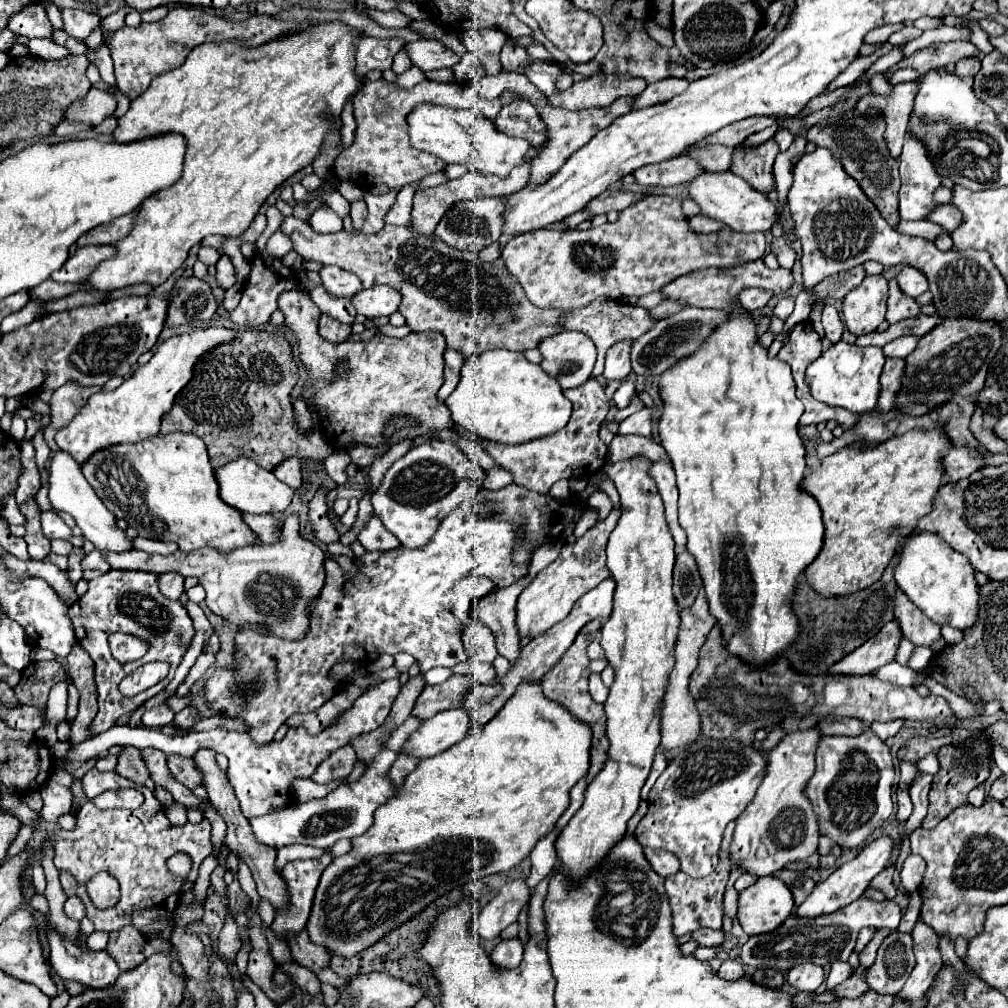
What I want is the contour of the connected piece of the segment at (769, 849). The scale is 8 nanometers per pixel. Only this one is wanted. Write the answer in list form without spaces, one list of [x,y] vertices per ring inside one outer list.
[[[818,725],[788,733],[776,749],[766,755],[762,783],[748,807],[736,819],[736,831],[730,845],[730,857],[736,865],[744,865],[756,877],[772,875],[788,861],[806,861],[818,849],[818,823],[810,801],[804,797],[804,787],[814,773],[816,747],[822,739]]]

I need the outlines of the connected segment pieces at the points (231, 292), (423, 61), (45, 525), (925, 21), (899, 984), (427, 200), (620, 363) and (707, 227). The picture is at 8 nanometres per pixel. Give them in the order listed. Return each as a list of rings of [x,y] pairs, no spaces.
[[[234,285],[234,287],[226,289],[226,293],[224,293],[224,301],[222,301],[224,309],[232,311],[232,309],[240,303],[240,291],[242,291],[242,287],[240,287],[240,285]]]
[[[420,39],[414,43],[406,43],[406,49],[412,63],[422,71],[454,67],[460,61],[460,55],[456,55],[452,49],[446,49],[436,39]]]
[[[42,511],[42,529],[46,533],[46,537],[62,537],[72,541],[72,529],[60,519],[60,515],[56,511]]]
[[[921,17],[915,20],[915,22],[905,21],[904,23],[905,25],[915,25],[923,31],[927,29],[936,28],[942,25],[941,19],[932,17]]]
[[[894,931],[882,941],[874,965],[864,971],[864,979],[876,993],[900,993],[912,967],[912,935]]]
[[[522,165],[522,167],[514,169],[506,179],[498,179],[498,177],[490,177],[490,175],[484,177],[484,175],[478,175],[476,171],[468,171],[460,179],[452,179],[452,181],[446,181],[446,183],[438,185],[438,187],[432,187],[432,189],[426,189],[426,191],[418,191],[414,195],[414,209],[411,211],[411,230],[420,234],[432,235],[436,229],[436,223],[446,213],[446,207],[450,207],[454,201],[510,195],[510,193],[520,191],[520,187],[524,187],[526,183],[528,183],[528,165]]]
[[[624,339],[620,343],[614,343],[612,349],[608,349],[606,367],[604,367],[606,379],[622,381],[632,371],[630,369],[630,347],[632,347],[632,341]]]
[[[694,215],[694,217],[690,217],[690,227],[692,227],[692,231],[696,231],[696,233],[714,233],[714,231],[724,229],[726,225],[714,221],[714,219],[706,217],[706,215]]]

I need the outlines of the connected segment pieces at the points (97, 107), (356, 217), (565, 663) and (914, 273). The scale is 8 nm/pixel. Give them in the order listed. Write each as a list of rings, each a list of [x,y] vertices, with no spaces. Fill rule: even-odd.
[[[90,89],[82,99],[76,99],[72,107],[68,107],[68,113],[64,121],[78,121],[86,125],[100,125],[108,113],[116,109],[116,99],[100,89]]]
[[[358,199],[352,203],[352,211],[350,211],[350,217],[352,217],[352,223],[354,227],[362,227],[366,217],[368,217],[368,207],[364,203],[364,199]]]
[[[594,619],[594,621],[586,623],[586,625],[580,629],[578,637],[574,639],[572,647],[568,647],[568,651],[560,657],[560,661],[558,661],[552,669],[548,669],[548,671],[544,673],[544,679],[540,679],[540,687],[542,687],[542,691],[544,691],[544,695],[546,695],[548,699],[558,701],[558,703],[564,705],[566,709],[570,709],[570,713],[572,713],[576,719],[580,719],[580,721],[584,721],[586,725],[592,727],[594,739],[592,739],[590,771],[588,771],[588,775],[586,775],[586,783],[590,783],[590,781],[602,771],[602,767],[604,767],[604,759],[608,757],[606,715],[604,715],[604,707],[598,705],[598,703],[588,695],[588,675],[590,675],[590,671],[588,671],[588,667],[586,667],[586,665],[588,665],[586,647],[588,647],[588,643],[596,637],[596,633],[600,631],[600,627],[602,627],[602,621],[600,621],[600,619]]]
[[[902,267],[900,269],[900,273],[898,273],[898,285],[900,285],[900,289],[906,293],[906,295],[910,295],[910,297],[918,297],[920,293],[924,293],[930,285],[928,285],[928,279],[926,279],[926,275],[920,271],[920,269],[916,269],[916,267]]]

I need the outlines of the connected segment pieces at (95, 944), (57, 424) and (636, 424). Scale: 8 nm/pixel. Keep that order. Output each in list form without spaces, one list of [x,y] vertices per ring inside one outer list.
[[[94,931],[94,933],[88,937],[88,945],[90,945],[90,949],[94,949],[94,951],[106,949],[106,943],[108,943],[108,933]]]
[[[66,383],[66,385],[62,385],[60,389],[54,391],[52,401],[50,401],[52,421],[44,429],[44,439],[51,449],[51,453],[46,462],[47,472],[50,470],[52,455],[59,450],[59,447],[54,441],[56,431],[60,431],[62,427],[66,427],[76,417],[76,413],[86,405],[88,397],[92,393],[98,393],[98,391],[100,391],[100,387],[82,387],[78,383]]]
[[[644,407],[642,411],[630,415],[628,419],[624,419],[618,427],[618,435],[626,435],[626,433],[638,433],[644,437],[650,437],[652,431],[652,407]]]

